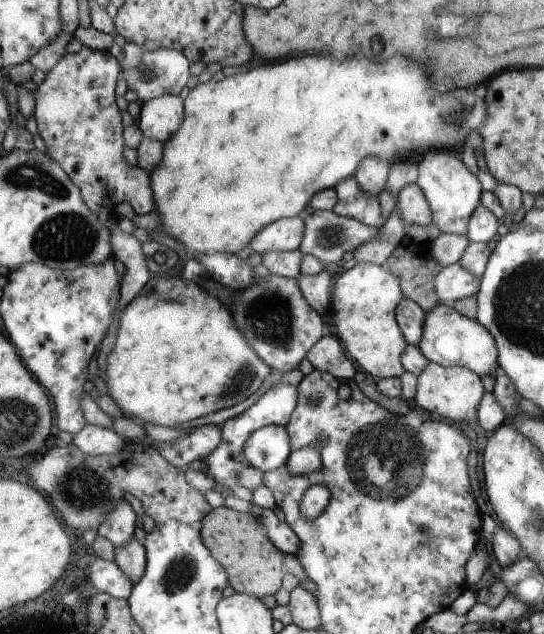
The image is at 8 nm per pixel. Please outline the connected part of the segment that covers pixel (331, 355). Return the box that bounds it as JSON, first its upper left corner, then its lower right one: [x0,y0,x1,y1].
[305,335,358,380]

